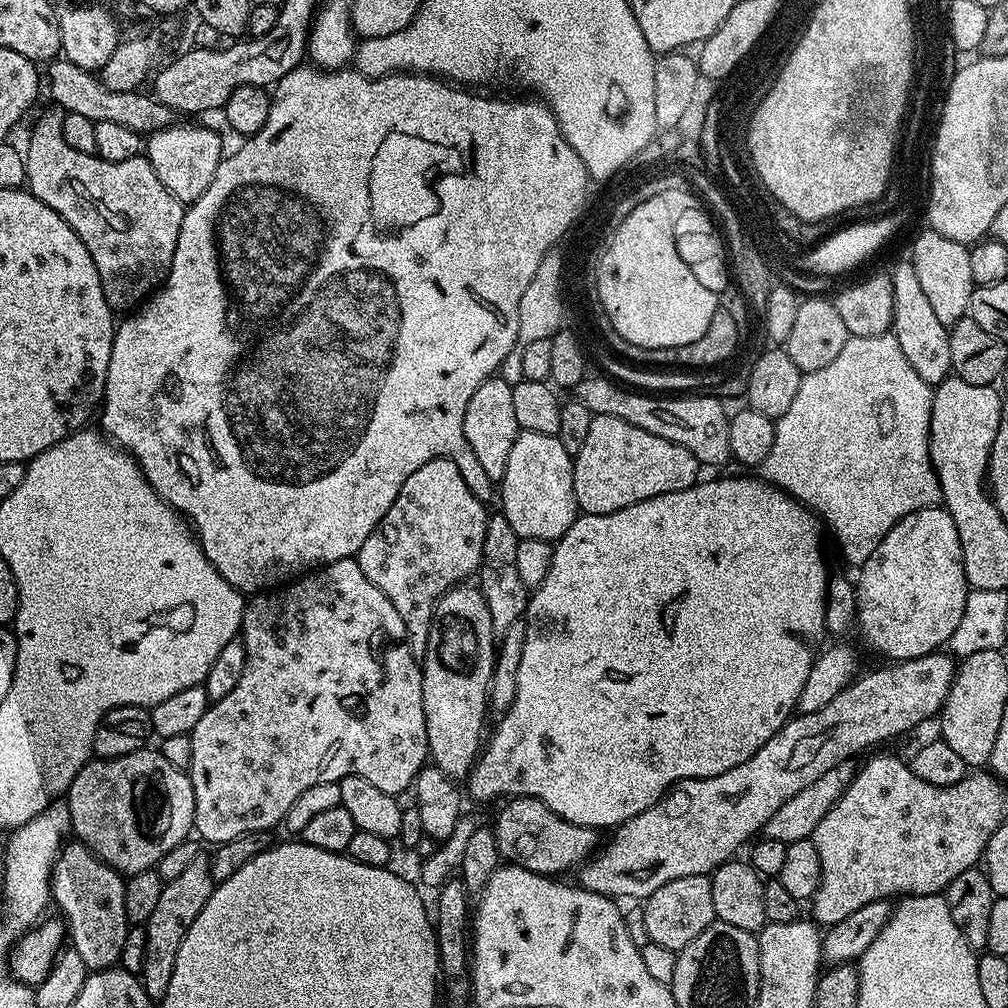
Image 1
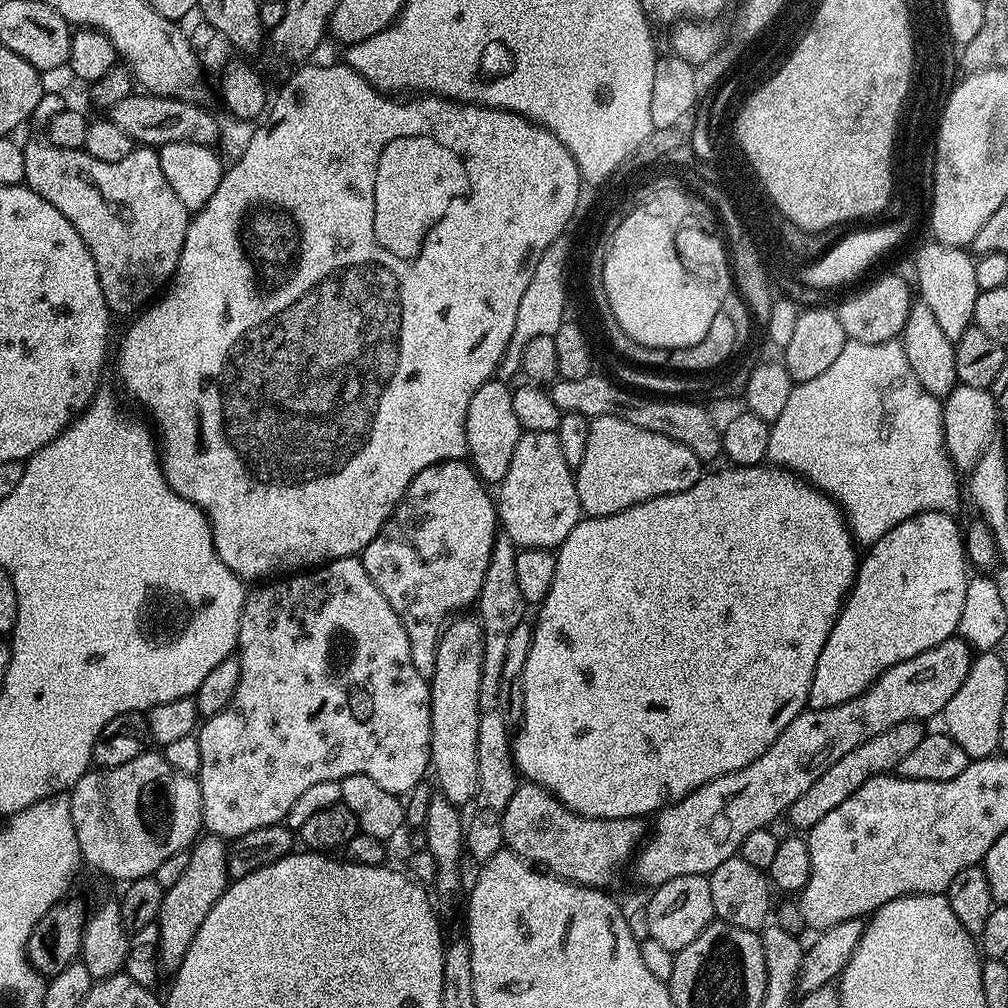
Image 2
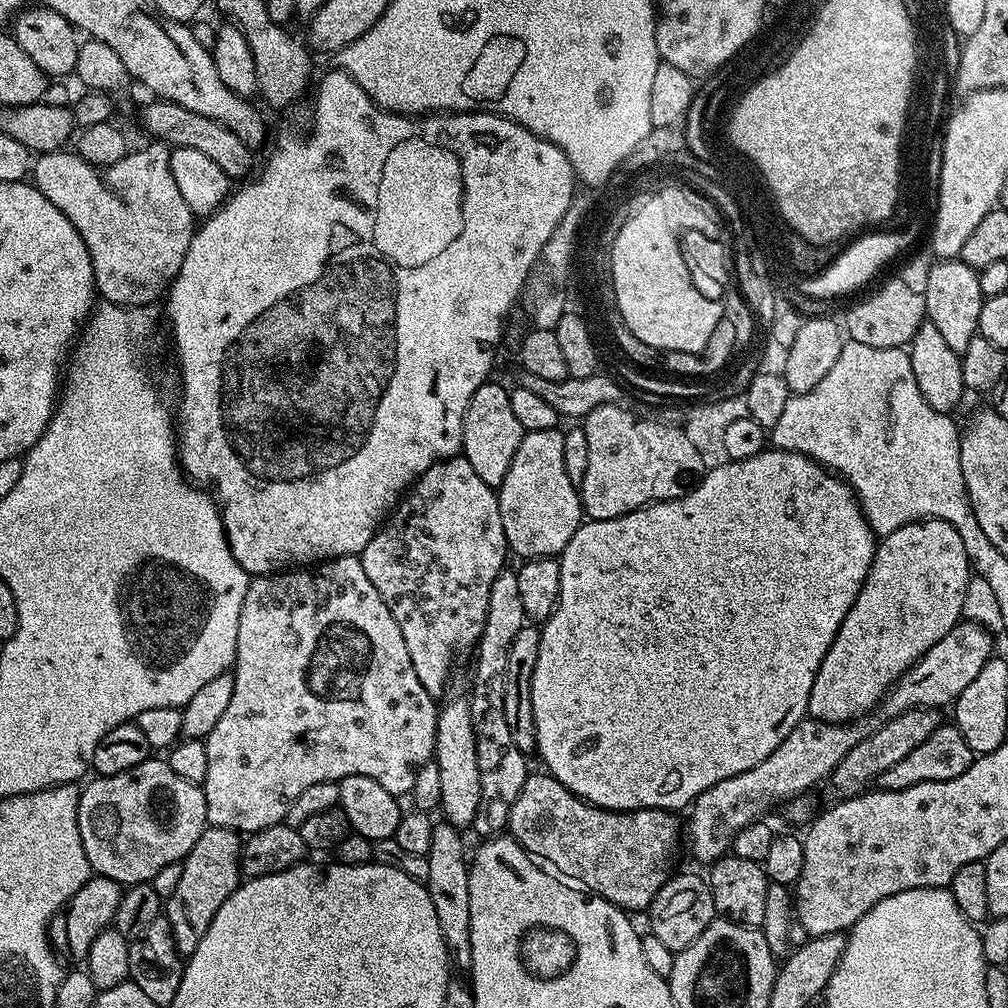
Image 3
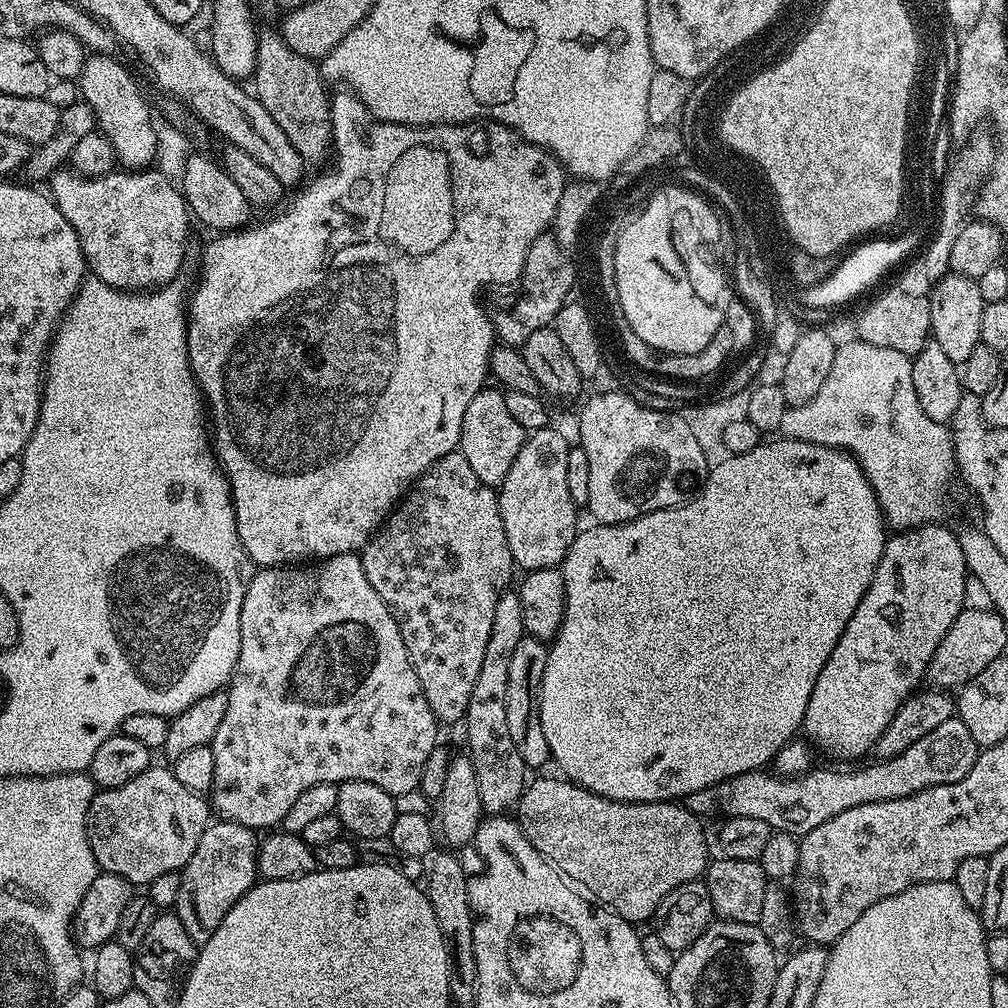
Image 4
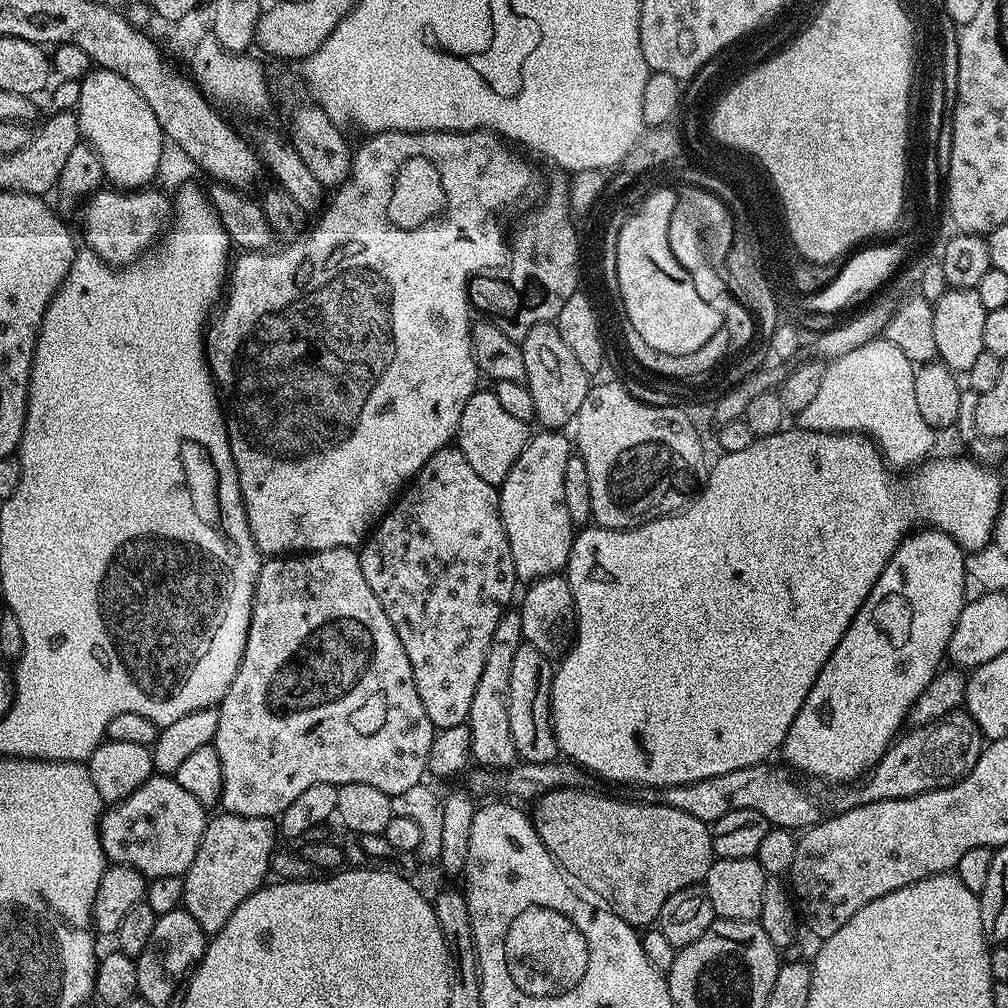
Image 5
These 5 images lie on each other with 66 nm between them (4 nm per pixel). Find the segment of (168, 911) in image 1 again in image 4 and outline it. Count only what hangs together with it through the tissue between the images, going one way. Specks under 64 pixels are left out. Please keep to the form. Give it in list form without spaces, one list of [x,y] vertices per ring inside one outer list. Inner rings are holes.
[[[217,819],[198,838],[198,850],[190,854],[190,862],[180,872],[182,890],[178,890],[178,902],[174,915],[197,942],[211,936],[226,918],[226,914],[257,883],[256,853],[258,836],[255,831],[232,820]]]

